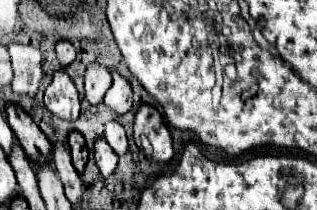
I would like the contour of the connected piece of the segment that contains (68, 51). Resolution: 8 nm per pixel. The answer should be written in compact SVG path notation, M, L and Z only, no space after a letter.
M58 41L56 43L56 55L62 65L70 65L76 59L76 49L70 41Z

